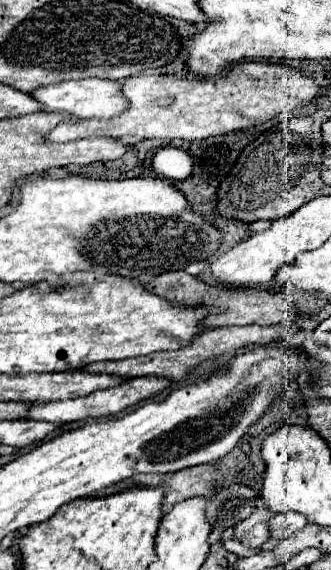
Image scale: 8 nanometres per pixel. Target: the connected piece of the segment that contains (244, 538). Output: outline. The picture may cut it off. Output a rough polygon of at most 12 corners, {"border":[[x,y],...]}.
{"border":[[268,508],[234,528],[232,538],[248,548],[258,548],[268,538]]}

